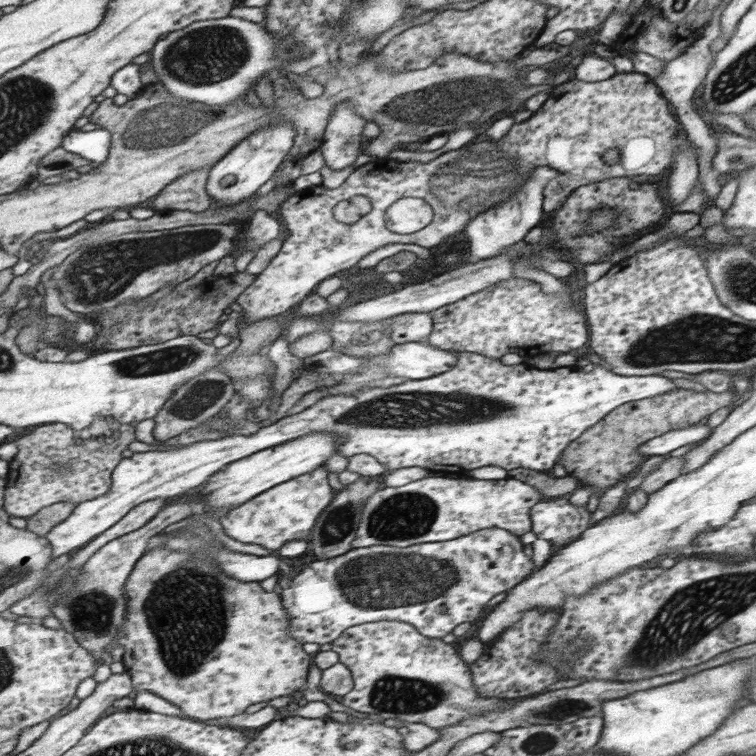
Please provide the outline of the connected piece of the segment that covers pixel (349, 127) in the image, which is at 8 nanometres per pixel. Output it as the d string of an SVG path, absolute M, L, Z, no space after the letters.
M347 100L335 106L319 146L325 167L341 170L354 162L361 148L359 142L364 140L362 130L365 122L367 120L352 112Z

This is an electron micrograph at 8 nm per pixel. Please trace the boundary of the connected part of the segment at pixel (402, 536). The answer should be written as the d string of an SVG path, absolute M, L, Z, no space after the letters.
M430 476L403 486L383 487L365 499L351 549L443 542L484 528L503 528L521 536L530 531L531 508L539 503L537 488L507 477L477 480L463 476Z

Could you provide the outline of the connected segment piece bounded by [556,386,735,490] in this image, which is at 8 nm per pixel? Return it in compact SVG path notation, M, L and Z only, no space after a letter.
M732 386L721 393L680 389L661 396L651 396L648 399L621 404L621 407L608 412L599 423L585 430L581 438L569 443L568 447L560 453L556 464L563 466L567 475L583 482L583 486L605 490L623 480L641 462L641 456L637 460L637 446L641 448L642 444L656 436L699 422L701 418L709 416L718 408L728 406L734 397Z

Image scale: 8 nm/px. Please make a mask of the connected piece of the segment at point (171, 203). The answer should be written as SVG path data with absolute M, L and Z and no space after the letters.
M213 166L205 169L189 172L157 195L149 206L155 212L167 210L185 210L191 212L203 212L209 210L213 201L207 192L207 181Z

